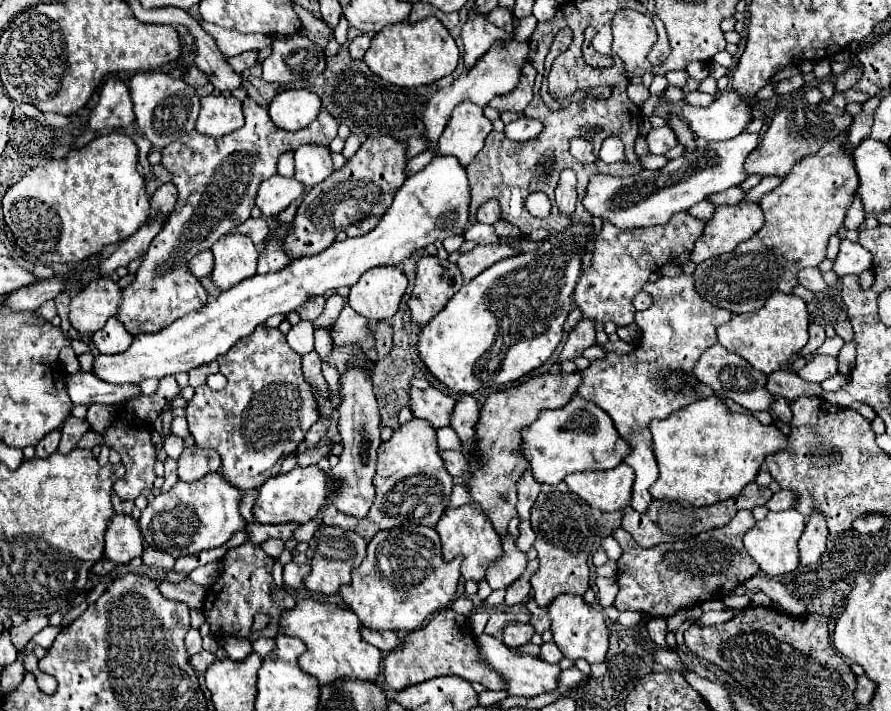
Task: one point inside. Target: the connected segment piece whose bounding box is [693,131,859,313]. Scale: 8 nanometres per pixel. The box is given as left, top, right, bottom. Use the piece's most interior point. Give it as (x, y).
(809, 206)

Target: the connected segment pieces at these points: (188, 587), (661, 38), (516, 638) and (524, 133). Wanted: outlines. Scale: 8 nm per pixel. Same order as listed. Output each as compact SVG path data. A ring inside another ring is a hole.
M185 579L181 583L169 583L169 581L161 581L159 583L161 593L167 599L175 599L175 601L183 601L193 609L201 609L203 601L205 601L205 589L195 585L193 581Z
M650 13L650 17L657 29L658 38L654 48L651 49L651 53L649 53L649 61L651 61L651 63L655 63L655 65L659 65L665 61L671 49L663 22L659 19L659 17L657 17L657 15Z
M513 623L503 629L503 641L507 647L521 647L531 641L535 629L529 623Z
M521 115L517 121L505 125L505 135L511 141L527 141L527 139L533 139L535 135L539 135L541 129L543 129L541 121L527 119L527 117Z

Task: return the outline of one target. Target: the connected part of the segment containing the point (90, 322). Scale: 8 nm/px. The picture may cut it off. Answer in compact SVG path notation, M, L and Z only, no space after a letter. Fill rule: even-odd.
M103 277L91 281L69 305L69 323L75 331L89 335L113 317L121 303L121 289L115 281Z

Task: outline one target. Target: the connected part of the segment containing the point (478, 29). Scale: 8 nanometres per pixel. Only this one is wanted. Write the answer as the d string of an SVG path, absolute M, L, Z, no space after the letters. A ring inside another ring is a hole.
M471 11L467 23L461 29L461 39L465 47L465 67L471 69L479 61L479 57L483 57L491 49L493 43L503 43L503 29L491 25L485 15L477 15Z

